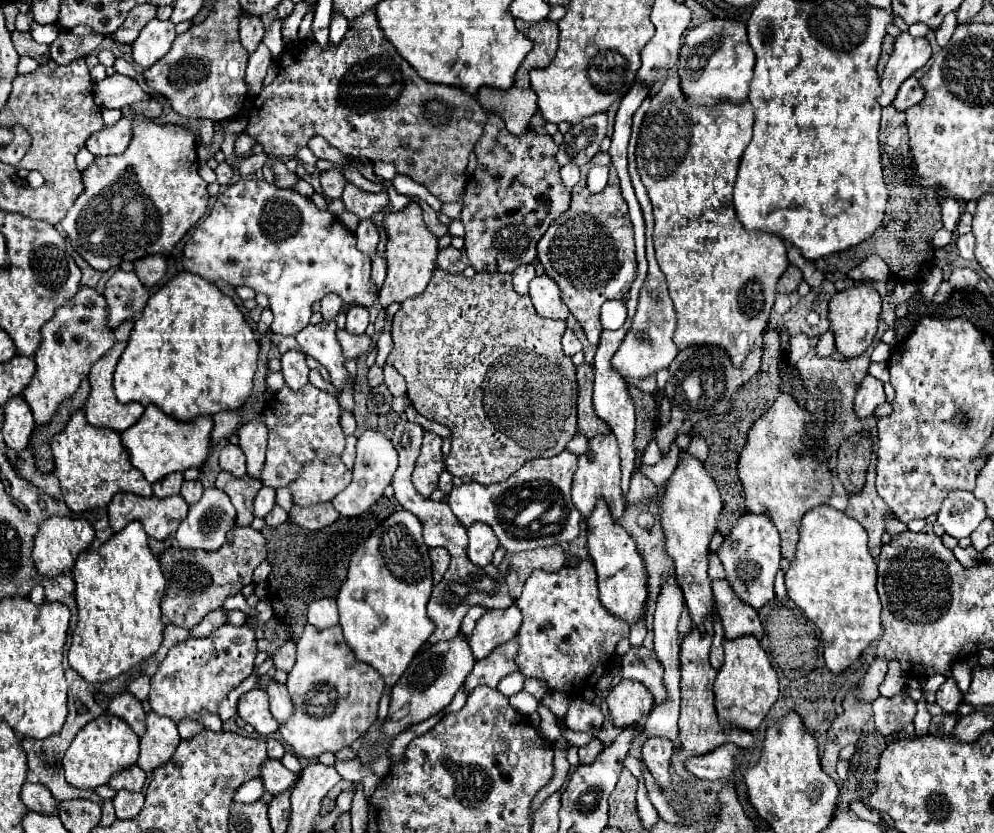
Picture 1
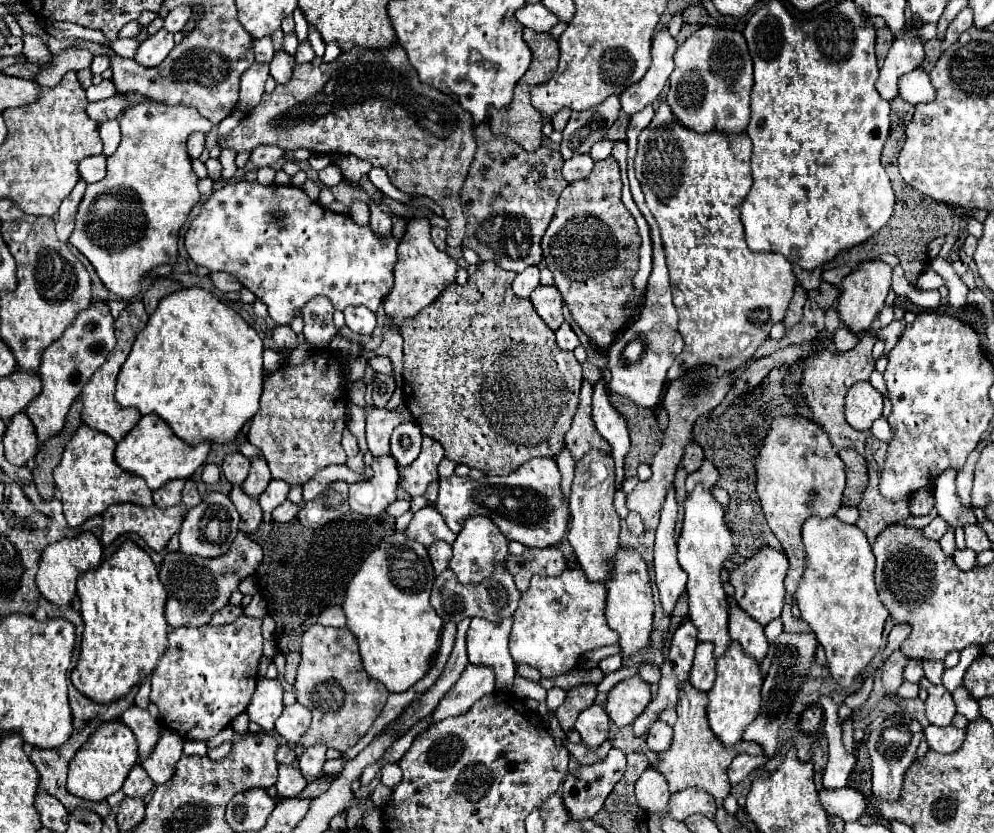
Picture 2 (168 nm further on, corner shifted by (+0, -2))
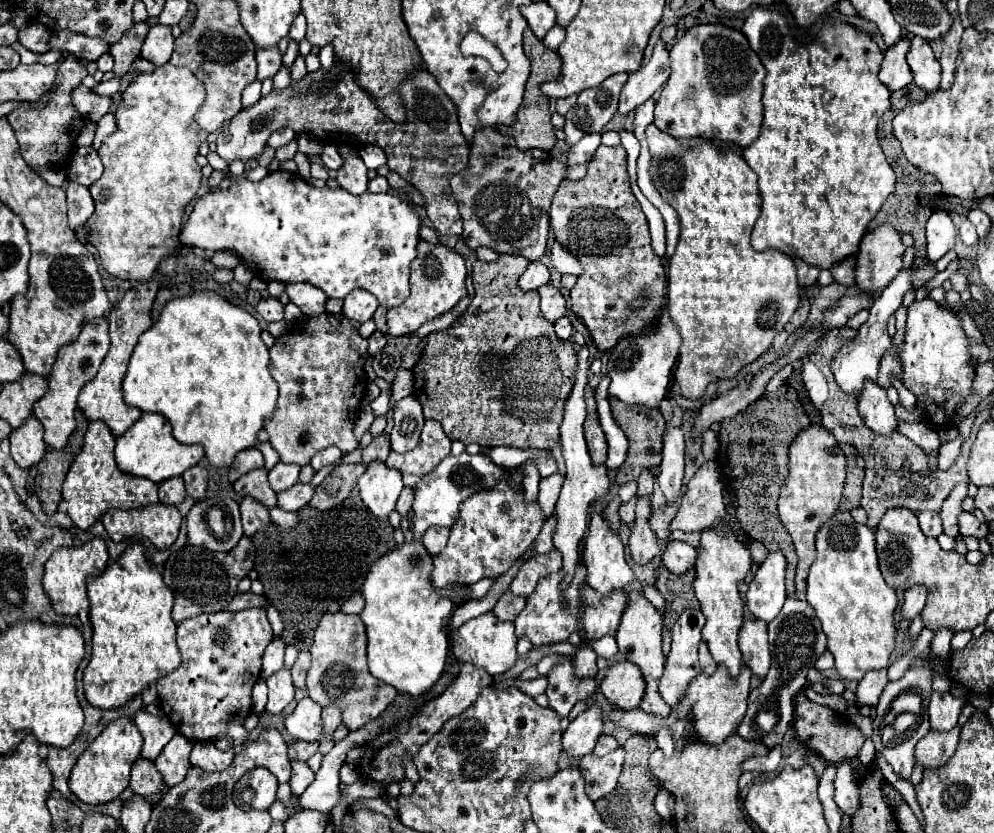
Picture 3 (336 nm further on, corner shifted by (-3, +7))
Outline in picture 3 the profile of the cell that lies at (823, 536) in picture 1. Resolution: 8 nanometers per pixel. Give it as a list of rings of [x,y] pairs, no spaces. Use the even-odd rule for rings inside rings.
[[[836,512],[822,530],[816,534],[816,550],[818,558],[810,566],[808,574],[808,590],[806,600],[816,610],[818,620],[822,622],[822,630],[828,636],[828,650],[836,660],[836,670],[842,680],[862,680],[870,670],[884,670],[888,668],[888,658],[894,650],[896,638],[896,624],[894,612],[898,606],[898,592],[892,590],[884,582],[884,576],[878,568],[878,556],[874,546],[874,532],[854,522],[850,512]]]

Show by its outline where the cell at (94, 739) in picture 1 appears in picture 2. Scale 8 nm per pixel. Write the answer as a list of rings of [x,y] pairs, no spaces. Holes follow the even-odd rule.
[[[109,721],[97,727],[93,735],[89,735],[87,743],[77,751],[77,755],[69,763],[69,775],[67,775],[67,789],[89,801],[103,801],[107,795],[121,789],[123,781],[127,779],[131,767],[137,763],[137,741],[131,733],[131,729],[121,721]]]

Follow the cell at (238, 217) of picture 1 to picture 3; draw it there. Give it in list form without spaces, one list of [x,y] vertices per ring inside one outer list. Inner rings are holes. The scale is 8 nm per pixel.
[[[276,170],[260,182],[250,182],[246,178],[234,180],[230,188],[202,196],[180,234],[180,242],[212,252],[232,250],[266,282],[308,282],[322,288],[328,298],[344,298],[348,292],[362,288],[374,294],[380,306],[394,308],[410,296],[408,278],[410,262],[416,258],[418,250],[418,232],[420,214],[416,212],[416,206],[396,194],[364,192],[362,196],[354,196],[344,188],[314,188],[298,174]]]

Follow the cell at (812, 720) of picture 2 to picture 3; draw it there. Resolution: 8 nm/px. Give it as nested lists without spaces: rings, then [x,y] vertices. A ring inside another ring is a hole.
[[[800,690],[800,694],[796,694],[796,702],[794,702],[794,722],[792,722],[796,736],[808,746],[812,748],[816,754],[820,754],[826,762],[836,764],[836,762],[844,762],[850,760],[858,754],[858,750],[864,744],[864,736],[858,728],[854,728],[850,722],[844,724],[830,708],[814,704],[808,700],[808,696]]]

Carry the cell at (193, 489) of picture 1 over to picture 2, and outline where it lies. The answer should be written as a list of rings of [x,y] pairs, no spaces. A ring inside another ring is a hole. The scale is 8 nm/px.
[[[187,479],[185,487],[183,487],[183,505],[185,505],[187,509],[191,509],[191,507],[195,507],[195,505],[199,505],[199,503],[201,503],[201,495],[199,495],[199,491],[197,491],[197,485],[195,485],[195,481]]]

